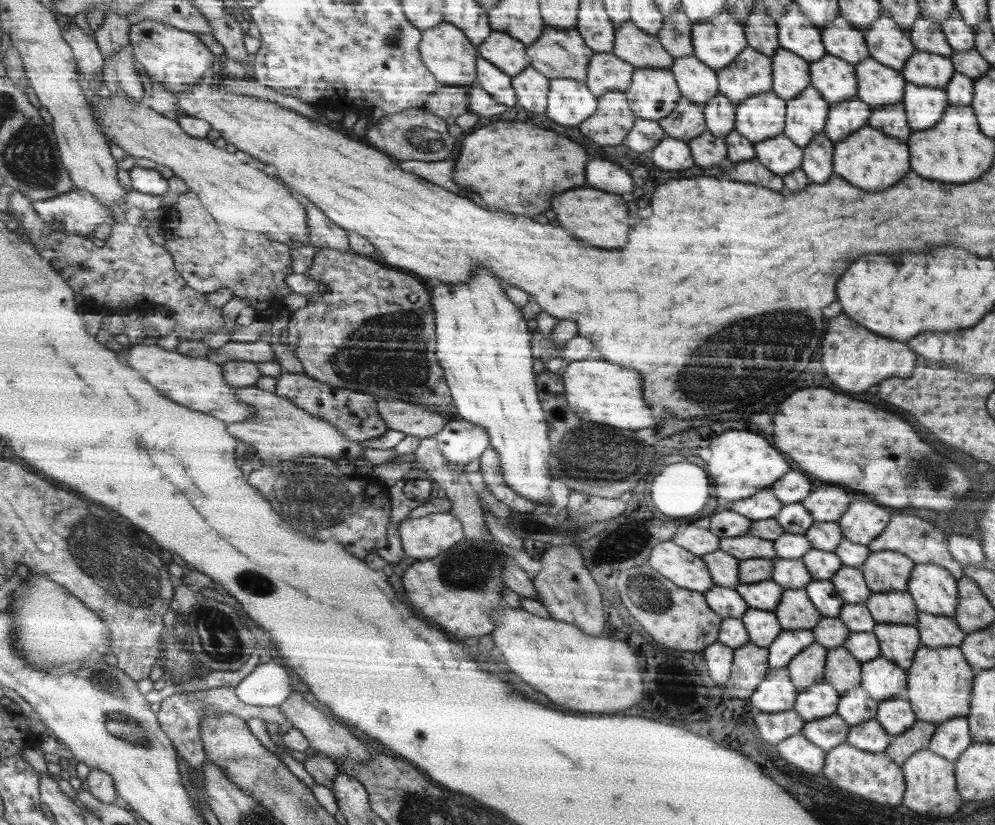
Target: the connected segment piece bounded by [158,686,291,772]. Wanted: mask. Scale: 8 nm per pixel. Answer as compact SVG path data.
M234 687L213 688L206 691L197 691L196 693L187 696L187 694L175 695L167 699L160 710L159 720L163 730L169 734L169 737L175 742L175 746L179 751L181 758L190 766L192 772L203 770L208 754L206 751L206 744L202 740L203 723L207 717L214 715L232 714L245 722L253 719L258 719L260 722L276 723L283 729L291 728L289 721L280 712L277 706L252 706L243 703L236 696L236 689Z

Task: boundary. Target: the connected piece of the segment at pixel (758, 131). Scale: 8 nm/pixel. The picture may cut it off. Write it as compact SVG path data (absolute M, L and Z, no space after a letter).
M768 90L736 104L734 128L750 142L764 142L784 133L787 113L788 102Z

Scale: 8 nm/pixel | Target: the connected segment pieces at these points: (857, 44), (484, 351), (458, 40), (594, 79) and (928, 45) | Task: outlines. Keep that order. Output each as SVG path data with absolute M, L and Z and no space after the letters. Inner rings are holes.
M841 15L834 19L834 22L821 30L827 54L842 58L854 65L860 64L862 60L870 57L870 50L866 48L867 42L864 42L862 32L854 30L848 19Z
M478 270L478 278L466 284L442 282L432 290L433 306L436 310L437 358L445 370L445 379L452 392L456 417L480 425L490 438L490 447L498 452L505 482L515 494L526 501L538 503L545 511L553 511L552 496L548 486L554 477L550 473L548 460L553 454L548 436L548 423L540 398L536 396L533 346L530 346L530 332L521 307L514 306L504 294L500 280L486 270Z
M443 21L441 24L427 29L421 38L420 52L425 65L436 76L438 82L442 82L443 85L463 85L467 87L475 85L479 52L460 27Z
M594 52L594 66L589 66L588 78L584 83L598 97L610 89L624 92L632 82L633 70L632 64L612 52Z
M921 16L912 24L908 33L912 37L913 45L920 51L946 57L950 57L953 52L940 22L932 22L927 17Z

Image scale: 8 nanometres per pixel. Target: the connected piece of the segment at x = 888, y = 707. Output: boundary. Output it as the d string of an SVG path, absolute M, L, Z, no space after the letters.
M903 695L879 702L875 719L888 734L896 736L910 729L917 716L912 703Z

